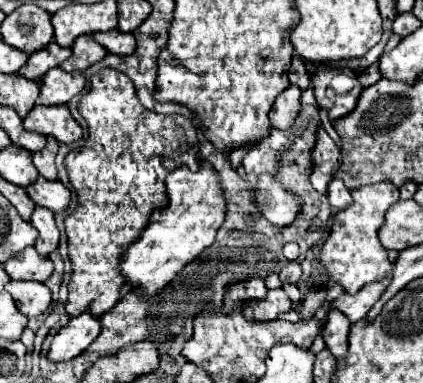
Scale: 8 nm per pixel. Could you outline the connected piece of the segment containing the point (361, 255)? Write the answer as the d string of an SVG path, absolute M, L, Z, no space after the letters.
M382 181L354 189L352 197L354 203L348 209L334 215L330 237L326 239L320 255L320 261L326 267L322 275L328 275L330 281L340 283L348 293L356 293L360 287L372 281L380 281L392 271L392 263L388 261L386 249L378 239L378 231L384 225L386 211L396 201L400 201L400 189L390 181Z

